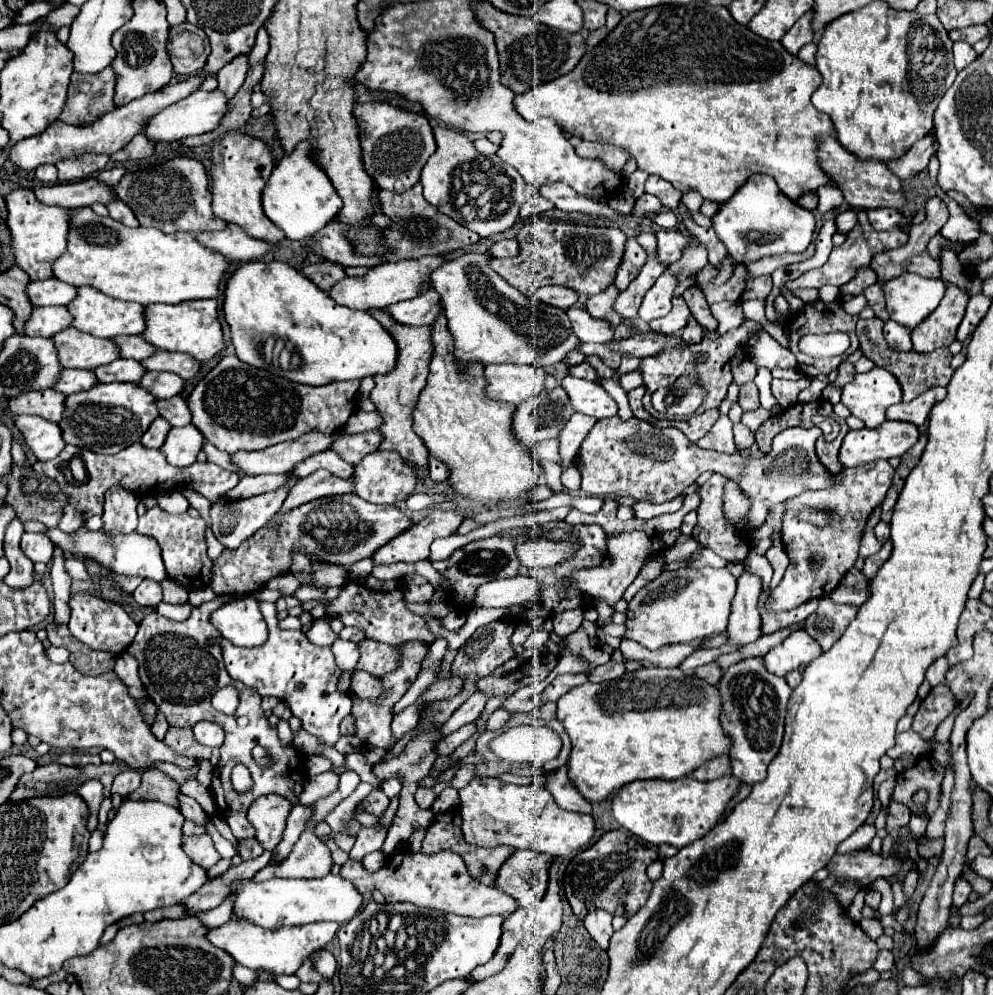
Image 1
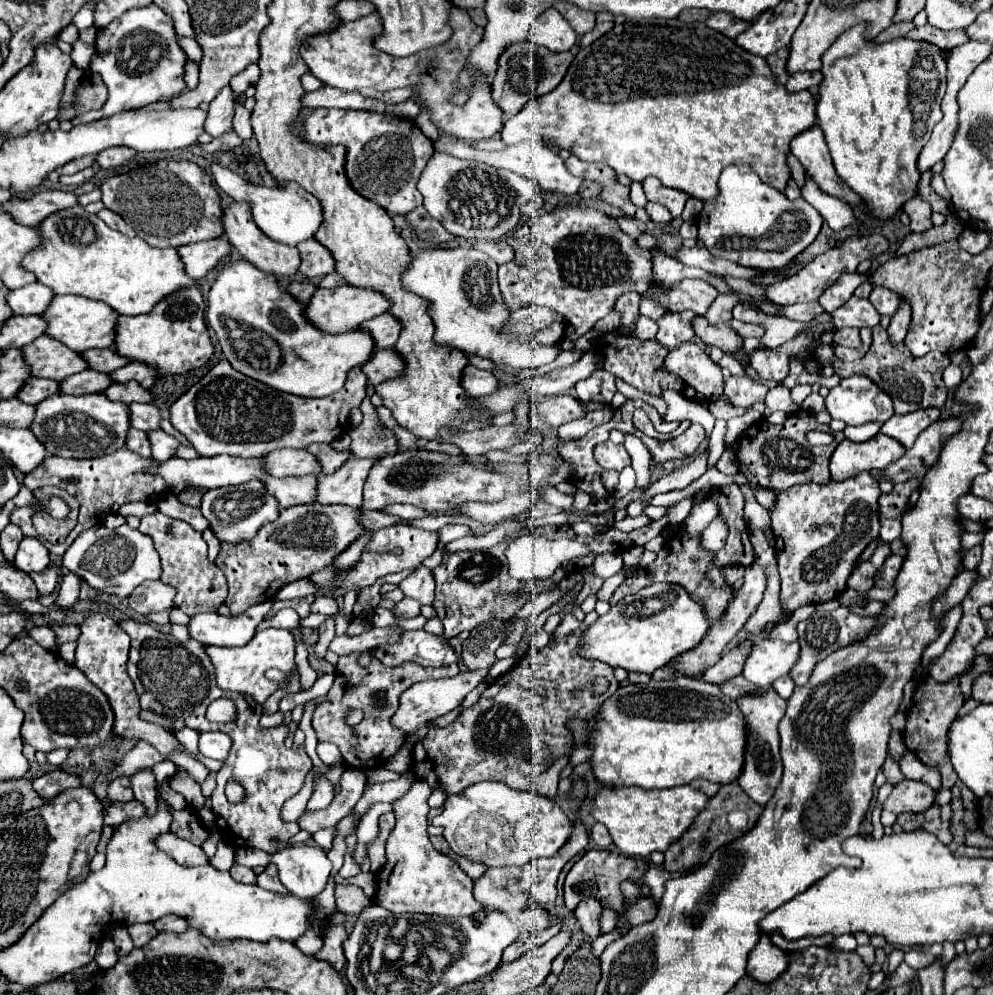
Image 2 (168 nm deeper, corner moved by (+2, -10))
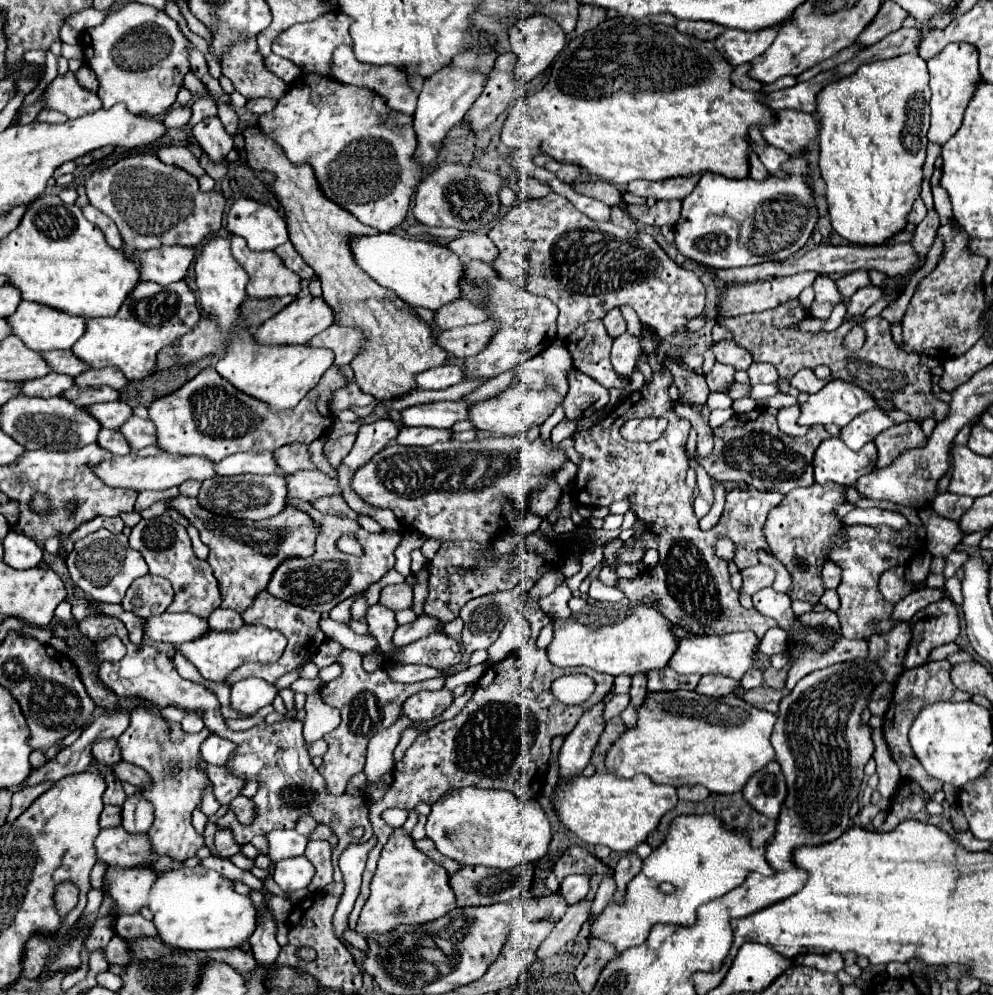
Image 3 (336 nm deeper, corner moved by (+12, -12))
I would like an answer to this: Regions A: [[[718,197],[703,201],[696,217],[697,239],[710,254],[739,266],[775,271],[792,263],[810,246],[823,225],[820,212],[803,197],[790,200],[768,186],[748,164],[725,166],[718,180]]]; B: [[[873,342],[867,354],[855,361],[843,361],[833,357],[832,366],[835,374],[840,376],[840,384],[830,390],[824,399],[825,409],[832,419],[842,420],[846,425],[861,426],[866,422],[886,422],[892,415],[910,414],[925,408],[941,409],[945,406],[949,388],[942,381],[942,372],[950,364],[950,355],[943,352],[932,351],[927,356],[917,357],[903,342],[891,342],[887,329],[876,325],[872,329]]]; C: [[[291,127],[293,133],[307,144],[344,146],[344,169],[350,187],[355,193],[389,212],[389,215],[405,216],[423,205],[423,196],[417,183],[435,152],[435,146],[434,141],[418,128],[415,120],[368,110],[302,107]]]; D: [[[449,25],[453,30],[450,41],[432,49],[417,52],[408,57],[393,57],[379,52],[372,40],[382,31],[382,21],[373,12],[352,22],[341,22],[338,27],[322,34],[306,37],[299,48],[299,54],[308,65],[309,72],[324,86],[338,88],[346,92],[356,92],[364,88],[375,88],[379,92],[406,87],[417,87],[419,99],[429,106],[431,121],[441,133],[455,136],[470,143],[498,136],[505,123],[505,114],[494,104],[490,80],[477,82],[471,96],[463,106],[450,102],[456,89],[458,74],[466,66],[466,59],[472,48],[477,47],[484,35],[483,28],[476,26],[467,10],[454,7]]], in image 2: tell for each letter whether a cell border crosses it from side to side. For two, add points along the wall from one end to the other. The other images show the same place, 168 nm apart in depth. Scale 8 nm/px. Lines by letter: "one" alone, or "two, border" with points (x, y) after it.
A: one
B: two, border (842, 379), (853, 374), (869, 377), (891, 399), (894, 413)
C: one
D: one

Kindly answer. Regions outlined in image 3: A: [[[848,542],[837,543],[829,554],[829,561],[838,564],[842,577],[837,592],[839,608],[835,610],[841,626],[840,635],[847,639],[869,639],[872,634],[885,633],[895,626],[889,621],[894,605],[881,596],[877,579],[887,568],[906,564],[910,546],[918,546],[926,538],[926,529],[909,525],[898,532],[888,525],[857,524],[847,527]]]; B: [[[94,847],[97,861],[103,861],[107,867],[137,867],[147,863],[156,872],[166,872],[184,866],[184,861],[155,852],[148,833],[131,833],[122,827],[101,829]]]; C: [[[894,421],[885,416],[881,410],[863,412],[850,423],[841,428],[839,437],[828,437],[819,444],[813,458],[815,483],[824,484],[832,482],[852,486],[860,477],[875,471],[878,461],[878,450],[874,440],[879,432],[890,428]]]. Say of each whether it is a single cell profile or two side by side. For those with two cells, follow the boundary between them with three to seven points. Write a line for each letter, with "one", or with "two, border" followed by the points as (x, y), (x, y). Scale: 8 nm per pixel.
A: one
B: one
C: two, border (838, 437), (851, 449), (855, 450), (867, 441), (873, 441)

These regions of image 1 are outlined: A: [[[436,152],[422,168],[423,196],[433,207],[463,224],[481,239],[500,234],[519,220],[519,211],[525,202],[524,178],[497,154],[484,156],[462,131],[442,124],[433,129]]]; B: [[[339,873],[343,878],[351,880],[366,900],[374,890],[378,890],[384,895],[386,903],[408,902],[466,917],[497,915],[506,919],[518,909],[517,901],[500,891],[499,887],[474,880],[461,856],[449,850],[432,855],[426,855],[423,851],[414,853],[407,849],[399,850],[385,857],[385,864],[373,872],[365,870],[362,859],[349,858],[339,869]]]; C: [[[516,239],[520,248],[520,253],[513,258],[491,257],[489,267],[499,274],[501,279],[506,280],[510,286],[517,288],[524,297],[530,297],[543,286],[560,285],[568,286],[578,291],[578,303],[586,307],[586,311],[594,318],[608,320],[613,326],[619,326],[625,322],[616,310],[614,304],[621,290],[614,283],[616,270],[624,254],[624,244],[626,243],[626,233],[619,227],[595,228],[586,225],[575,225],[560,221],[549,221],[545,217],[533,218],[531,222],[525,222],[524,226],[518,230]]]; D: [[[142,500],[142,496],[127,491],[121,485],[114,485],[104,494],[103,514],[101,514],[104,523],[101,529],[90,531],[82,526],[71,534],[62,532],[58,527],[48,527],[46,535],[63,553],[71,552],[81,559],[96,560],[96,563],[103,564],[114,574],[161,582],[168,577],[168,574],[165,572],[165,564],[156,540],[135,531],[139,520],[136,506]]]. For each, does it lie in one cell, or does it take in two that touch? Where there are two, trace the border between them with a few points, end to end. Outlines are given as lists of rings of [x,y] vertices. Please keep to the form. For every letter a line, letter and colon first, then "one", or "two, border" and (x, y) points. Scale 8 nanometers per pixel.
A: one
B: one
C: two, border (613, 283), (590, 295), (586, 299), (585, 305)
D: two, border (101, 530), (104, 530), (109, 535), (134, 531)

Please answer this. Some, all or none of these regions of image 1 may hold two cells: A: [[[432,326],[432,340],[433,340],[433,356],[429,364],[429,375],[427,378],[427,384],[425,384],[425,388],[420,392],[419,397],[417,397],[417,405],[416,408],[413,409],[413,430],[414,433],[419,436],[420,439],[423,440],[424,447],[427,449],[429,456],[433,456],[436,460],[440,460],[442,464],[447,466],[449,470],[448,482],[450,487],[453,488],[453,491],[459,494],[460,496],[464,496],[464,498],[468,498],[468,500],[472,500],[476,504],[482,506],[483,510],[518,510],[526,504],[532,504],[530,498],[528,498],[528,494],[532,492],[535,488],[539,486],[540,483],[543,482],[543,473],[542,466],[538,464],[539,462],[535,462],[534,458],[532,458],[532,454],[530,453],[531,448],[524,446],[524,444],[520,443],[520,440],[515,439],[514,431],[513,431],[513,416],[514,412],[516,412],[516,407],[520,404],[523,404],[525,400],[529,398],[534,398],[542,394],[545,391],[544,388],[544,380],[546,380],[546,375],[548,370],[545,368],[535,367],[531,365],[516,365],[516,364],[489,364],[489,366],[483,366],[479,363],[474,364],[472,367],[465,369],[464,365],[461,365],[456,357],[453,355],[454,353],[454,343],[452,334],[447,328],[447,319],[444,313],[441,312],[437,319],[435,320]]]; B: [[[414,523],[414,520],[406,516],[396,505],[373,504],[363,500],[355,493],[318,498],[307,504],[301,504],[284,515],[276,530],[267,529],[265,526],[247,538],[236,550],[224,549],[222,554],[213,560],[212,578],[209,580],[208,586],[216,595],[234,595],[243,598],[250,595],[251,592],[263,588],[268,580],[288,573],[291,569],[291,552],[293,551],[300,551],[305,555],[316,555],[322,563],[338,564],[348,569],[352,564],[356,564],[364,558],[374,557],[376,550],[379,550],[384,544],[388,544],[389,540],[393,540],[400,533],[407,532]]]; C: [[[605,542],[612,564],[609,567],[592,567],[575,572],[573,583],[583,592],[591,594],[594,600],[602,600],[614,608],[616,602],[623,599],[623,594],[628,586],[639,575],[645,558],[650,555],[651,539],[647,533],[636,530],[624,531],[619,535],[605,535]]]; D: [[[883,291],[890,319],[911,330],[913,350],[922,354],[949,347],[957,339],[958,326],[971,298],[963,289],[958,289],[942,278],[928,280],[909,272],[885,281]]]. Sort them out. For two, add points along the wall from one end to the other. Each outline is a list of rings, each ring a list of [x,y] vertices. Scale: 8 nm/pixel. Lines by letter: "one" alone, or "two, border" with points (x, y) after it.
A: two, border (485, 366), (486, 394), (496, 401), (514, 403), (517, 406)
B: one
C: one
D: two, border (947, 283), (939, 303), (917, 326), (910, 329)

